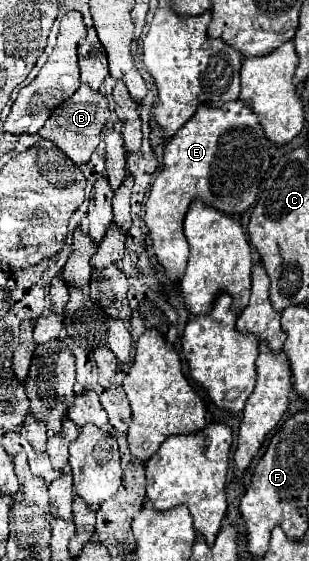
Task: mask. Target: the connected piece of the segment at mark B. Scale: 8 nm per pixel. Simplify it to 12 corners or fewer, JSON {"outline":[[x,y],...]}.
{"outline":[[82,84],[40,136],[76,166],[90,160],[110,116],[104,94]]}

